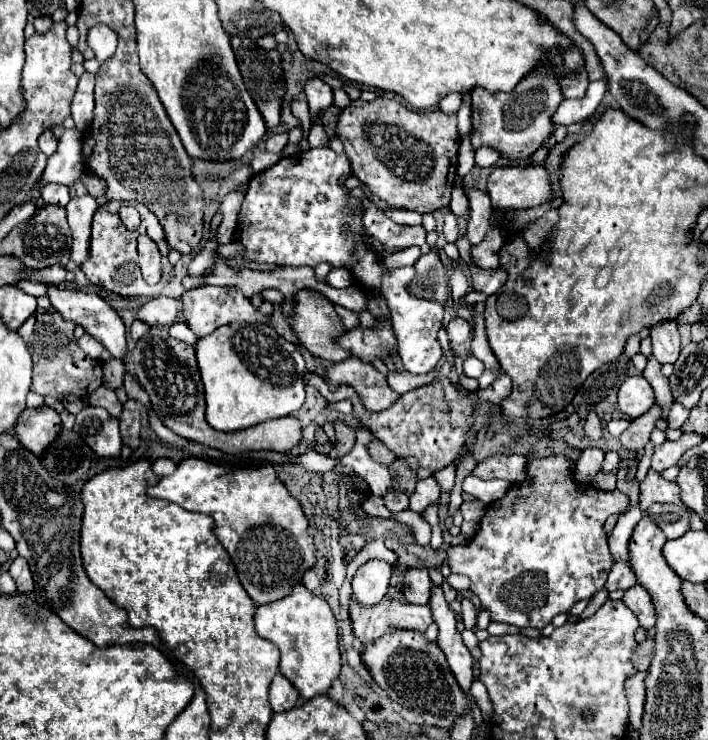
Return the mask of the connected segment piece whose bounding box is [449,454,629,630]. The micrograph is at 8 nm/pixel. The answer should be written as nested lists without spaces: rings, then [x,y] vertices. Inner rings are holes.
[[[563,454],[529,460],[527,480],[513,484],[501,500],[487,506],[475,538],[463,546],[449,548],[451,572],[469,576],[471,590],[479,596],[481,606],[491,612],[491,620],[541,630],[557,614],[567,614],[575,602],[589,600],[605,586],[613,558],[603,524],[611,514],[625,510],[629,498],[619,490],[603,492],[591,484],[581,484],[573,478],[573,470],[575,462]]]

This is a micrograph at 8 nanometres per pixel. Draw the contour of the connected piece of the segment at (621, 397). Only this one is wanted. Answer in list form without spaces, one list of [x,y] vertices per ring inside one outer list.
[[[633,376],[619,386],[617,400],[619,400],[619,410],[631,420],[635,420],[655,404],[655,394],[643,376]]]

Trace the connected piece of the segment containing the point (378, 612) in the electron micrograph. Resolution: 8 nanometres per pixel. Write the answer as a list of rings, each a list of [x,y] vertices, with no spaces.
[[[383,598],[375,606],[359,606],[359,602],[351,600],[349,618],[353,624],[353,634],[363,644],[375,642],[393,628],[425,632],[433,622],[431,610],[427,606],[405,604],[391,598]]]

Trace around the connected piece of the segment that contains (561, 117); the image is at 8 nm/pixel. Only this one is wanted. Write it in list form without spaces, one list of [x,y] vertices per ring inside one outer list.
[[[601,78],[597,82],[591,82],[585,96],[579,100],[563,100],[559,110],[555,112],[553,120],[557,126],[569,126],[575,122],[581,122],[589,116],[593,116],[605,96],[607,90],[607,78]]]

